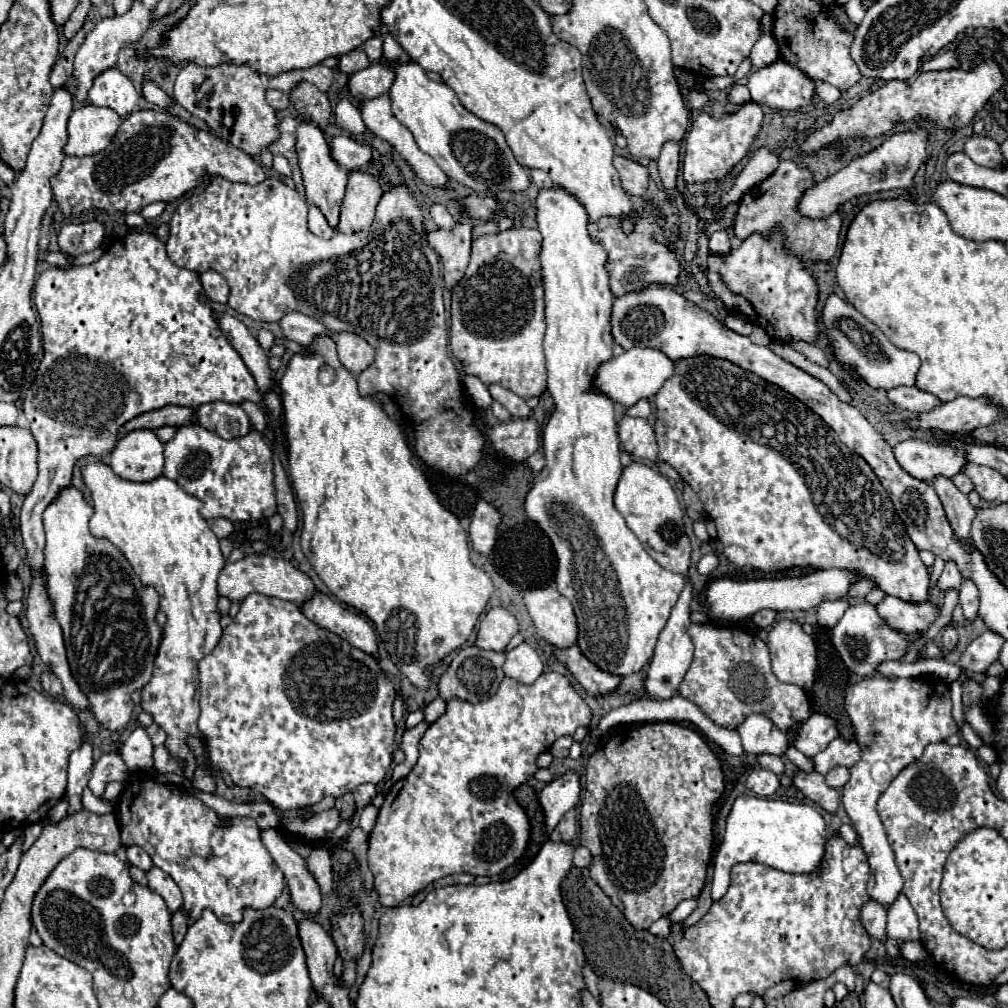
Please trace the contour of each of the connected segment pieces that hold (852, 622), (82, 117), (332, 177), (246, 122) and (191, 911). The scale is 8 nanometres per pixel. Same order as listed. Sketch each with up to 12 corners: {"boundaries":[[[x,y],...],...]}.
{"boundaries":[[[876,605],[850,607],[832,629],[844,665],[870,677],[910,647]],[[84,105],[68,121],[64,153],[104,151],[120,123],[110,107]],[[312,121],[296,129],[306,199],[336,231],[348,173]],[[186,63],[174,99],[256,157],[278,117],[248,65]],[[136,773],[122,843],[178,883],[182,909],[240,923],[284,875],[254,819]]]}

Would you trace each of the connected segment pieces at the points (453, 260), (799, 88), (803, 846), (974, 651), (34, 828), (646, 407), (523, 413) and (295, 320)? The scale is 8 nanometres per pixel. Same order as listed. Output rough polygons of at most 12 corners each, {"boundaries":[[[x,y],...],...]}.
{"boundaries":[[[472,227],[426,231],[440,255],[446,287],[468,267]],[[782,59],[754,71],[754,103],[778,111],[806,107],[812,79]],[[736,797],[712,899],[736,863],[810,873],[826,823],[810,805]],[[992,631],[976,637],[960,657],[974,673],[998,659],[1004,639]],[[30,824],[24,828],[22,851],[27,851],[40,837],[42,824]],[[640,399],[626,411],[630,417],[648,419],[652,409],[648,399]],[[490,385],[492,399],[502,403],[514,419],[532,415],[522,397],[500,385]],[[286,313],[278,321],[286,339],[310,345],[328,333],[314,317]]]}

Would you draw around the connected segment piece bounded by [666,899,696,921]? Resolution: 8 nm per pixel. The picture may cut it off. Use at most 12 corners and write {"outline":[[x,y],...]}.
{"outline":[[682,901],[666,917],[684,921],[696,909],[694,901]]}

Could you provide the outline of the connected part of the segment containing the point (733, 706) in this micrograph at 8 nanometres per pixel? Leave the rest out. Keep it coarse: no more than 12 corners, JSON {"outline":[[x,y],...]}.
{"outline":[[692,625],[680,695],[718,725],[764,713],[786,733],[812,715],[760,637]]}

